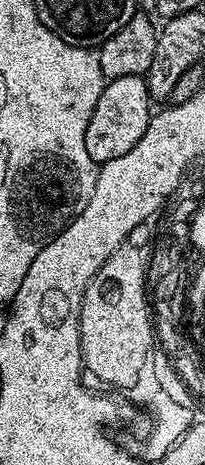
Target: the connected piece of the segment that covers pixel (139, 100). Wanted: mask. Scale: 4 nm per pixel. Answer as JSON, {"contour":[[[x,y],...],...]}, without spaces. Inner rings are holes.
{"contour":[[[144,76],[120,77],[109,81],[99,95],[99,103],[95,103],[95,111],[91,111],[91,123],[87,123],[87,155],[98,163],[127,155],[127,151],[131,151],[131,147],[143,139],[143,131],[147,131],[151,116],[149,105],[149,82]]]}

